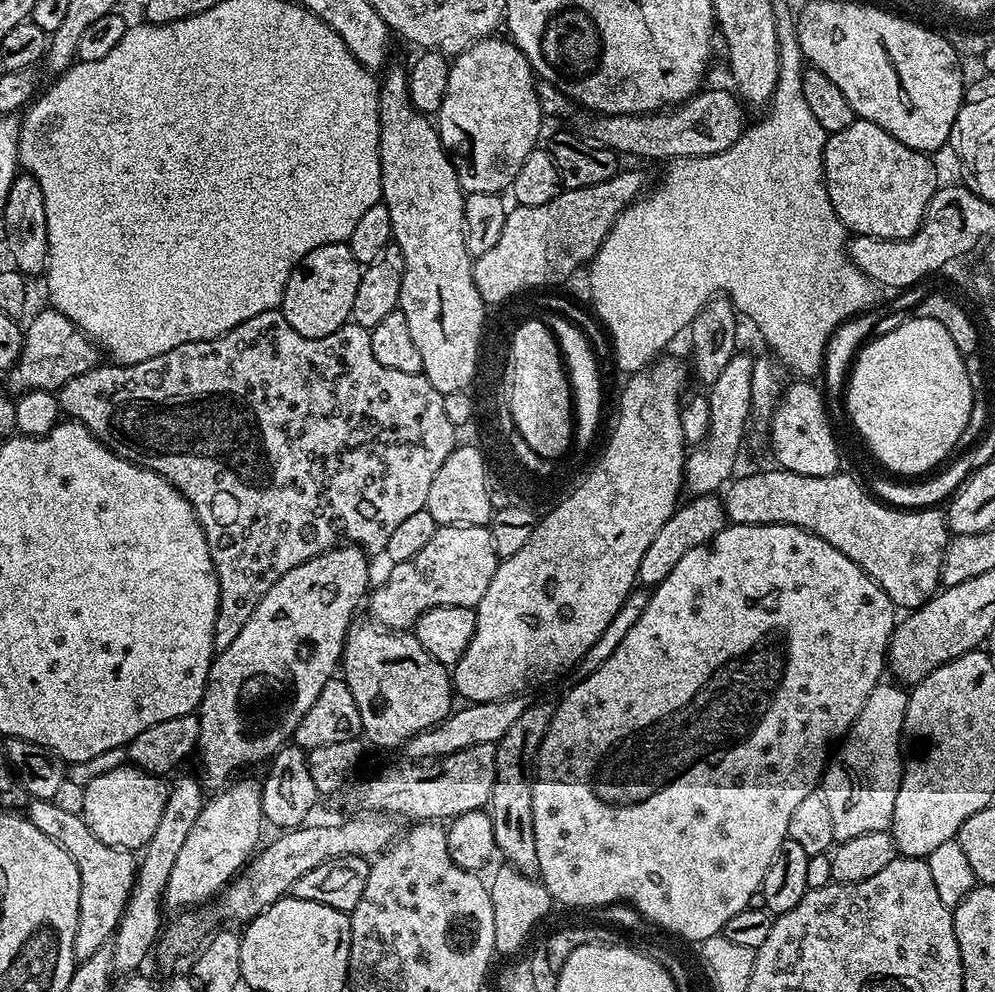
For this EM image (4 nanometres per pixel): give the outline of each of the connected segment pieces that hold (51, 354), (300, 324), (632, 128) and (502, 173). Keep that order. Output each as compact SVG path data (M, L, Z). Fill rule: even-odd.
M45 306L29 322L28 328L26 324L23 333L24 345L15 366L10 369L11 387L16 387L20 392L29 392L31 388L56 392L66 382L70 382L70 378L78 378L78 374L86 374L86 370L101 363L101 349L88 339L80 327L70 322L66 314L51 306Z
M347 243L327 244L310 250L310 254L306 254L306 258L297 264L284 287L282 311L286 322L290 322L290 326L294 326L294 330L306 338L326 338L326 334L334 334L334 330L349 323L361 271L362 265L356 261L354 254L350 254Z
M708 88L692 96L691 99L682 104L669 107L667 110L659 112L649 112L647 114L629 114L626 116L605 116L603 114L580 114L584 116L573 115L570 124L571 131L584 140L590 141L603 148L611 148L613 152L624 156L641 156L644 160L664 160L671 162L675 159L685 160L691 156L713 156L719 152L724 152L738 138L743 136L746 127L744 121L745 105L735 91L727 92L724 88Z
M493 34L485 40L479 40L477 44L471 44L465 52L451 61L446 82L446 98L442 98L438 113L440 141L454 157L458 182L465 193L500 194L503 193L503 188L504 191L511 189L514 174L518 174L522 162L526 162L526 154L530 154L530 150L534 150L541 143L542 113L536 93L537 81L530 62L511 39L499 40L498 37L499 35Z

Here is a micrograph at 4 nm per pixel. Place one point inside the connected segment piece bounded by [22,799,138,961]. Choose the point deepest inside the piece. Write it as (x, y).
(106, 873)

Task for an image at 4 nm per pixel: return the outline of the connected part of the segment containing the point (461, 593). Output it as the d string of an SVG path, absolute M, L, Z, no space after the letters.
M479 524L478 526L450 526L449 528L440 526L437 527L434 538L430 538L430 543L427 544L423 550L418 550L418 554L414 554L414 558L410 558L406 562L398 562L389 567L388 577L385 578L384 584L380 584L371 589L370 604L372 600L372 616L371 619L375 621L381 629L384 630L408 630L416 623L416 619L420 617L426 610L437 608L438 606L466 606L467 608L475 608L476 603L482 598L482 594L486 594L486 586L490 586L490 578L494 578L496 573L496 566L498 557L494 550L494 538L492 537L491 527Z

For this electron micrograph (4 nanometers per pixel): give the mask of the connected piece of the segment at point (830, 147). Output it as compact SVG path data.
M857 118L846 130L831 133L824 147L824 181L830 202L849 233L887 240L908 240L924 221L930 198L936 192L936 168L931 155L914 150L894 138L882 126Z

